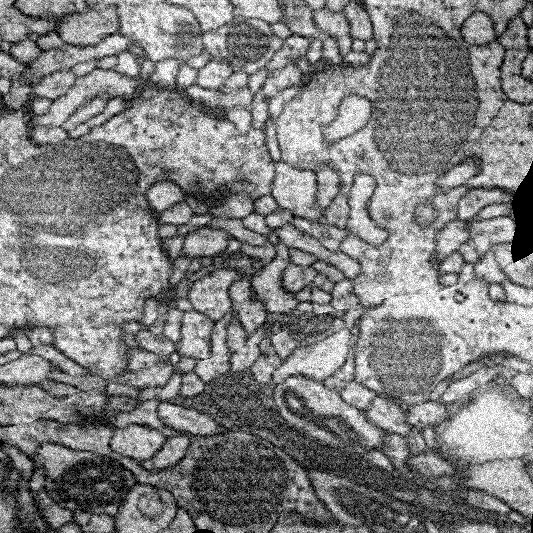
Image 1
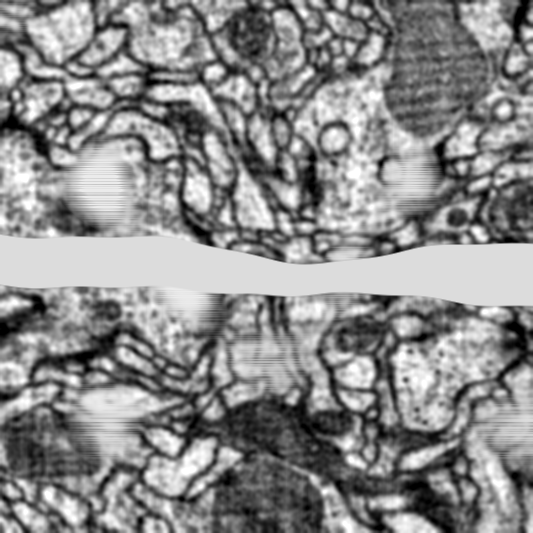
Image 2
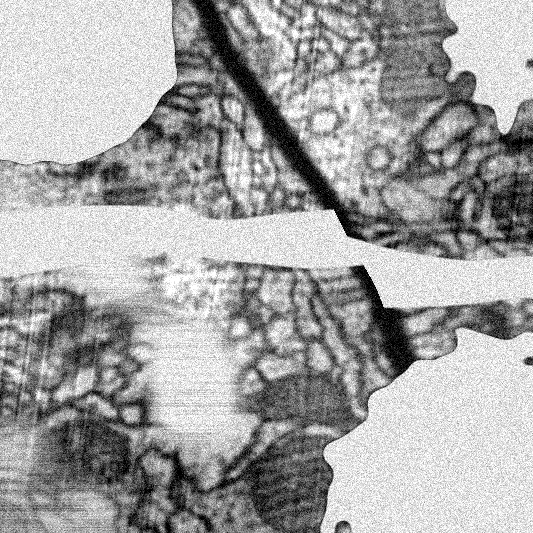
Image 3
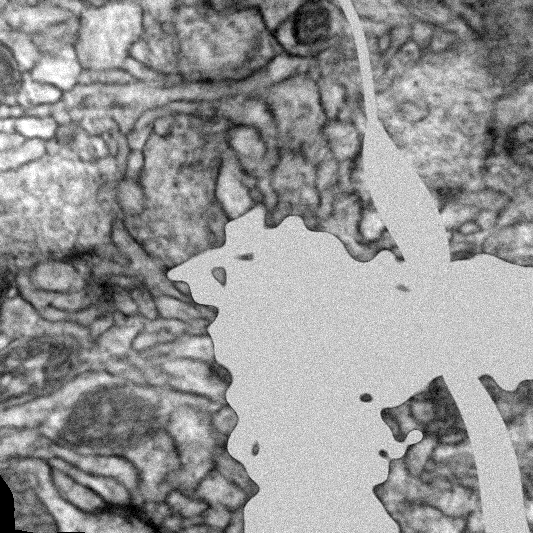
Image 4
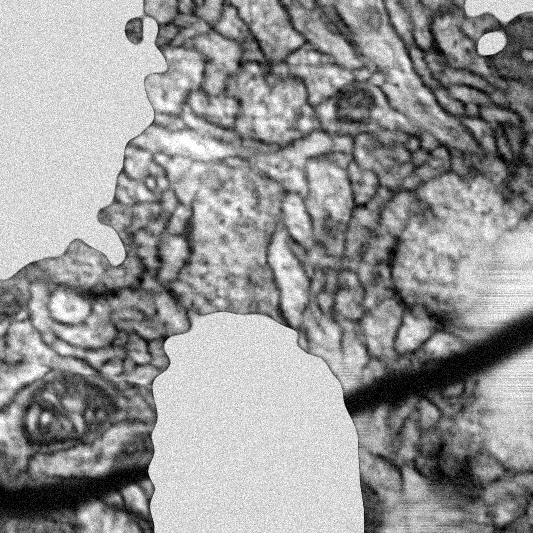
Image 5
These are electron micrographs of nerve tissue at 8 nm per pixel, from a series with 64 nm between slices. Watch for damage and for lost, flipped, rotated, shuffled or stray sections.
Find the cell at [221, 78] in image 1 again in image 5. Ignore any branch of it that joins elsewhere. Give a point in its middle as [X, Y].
[330, 201]

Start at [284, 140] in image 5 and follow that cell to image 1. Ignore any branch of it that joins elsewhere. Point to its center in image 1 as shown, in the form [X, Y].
[166, 31]

